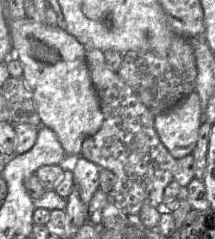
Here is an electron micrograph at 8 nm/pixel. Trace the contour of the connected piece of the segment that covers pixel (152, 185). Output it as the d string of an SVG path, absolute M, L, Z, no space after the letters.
M86 48L86 62L91 81L97 92L103 123L101 128L82 143L80 156L100 168L112 171L115 184L108 194L127 215L137 215L144 206L157 208L163 200L165 187L174 180L176 164L161 142L155 127L154 115L109 68L104 53L97 48Z

